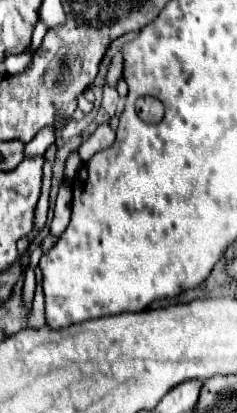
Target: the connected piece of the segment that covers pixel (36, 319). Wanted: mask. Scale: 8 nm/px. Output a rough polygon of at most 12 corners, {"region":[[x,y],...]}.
{"region":[[42,284],[36,285],[28,328],[46,324]]}

